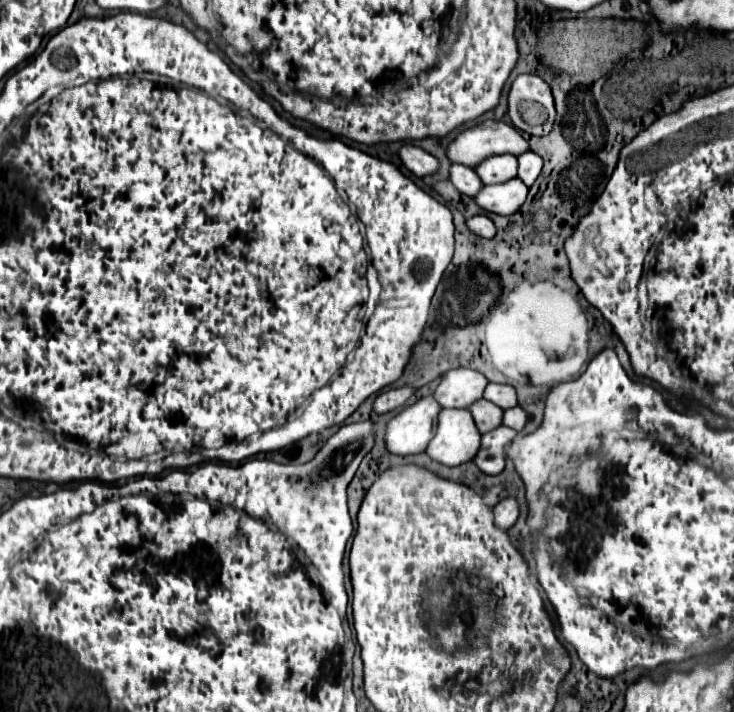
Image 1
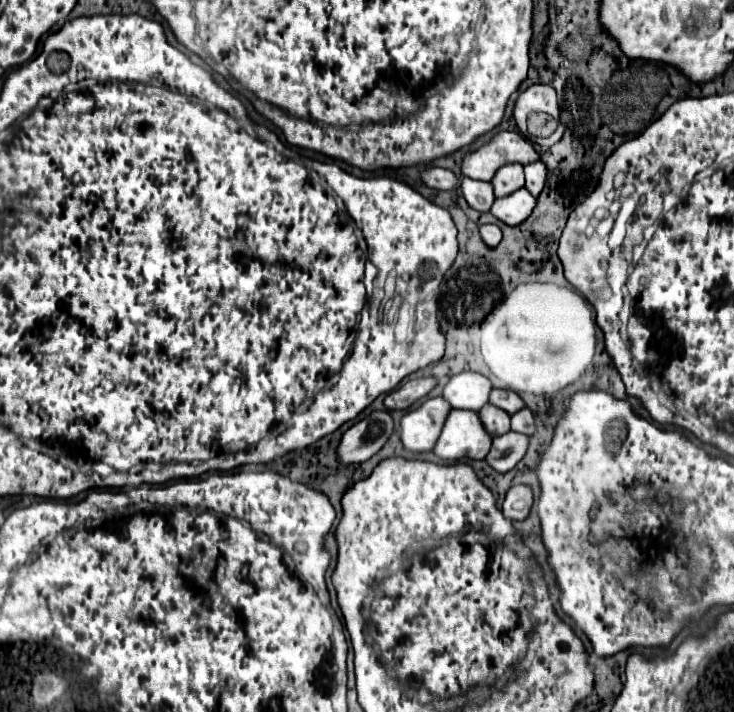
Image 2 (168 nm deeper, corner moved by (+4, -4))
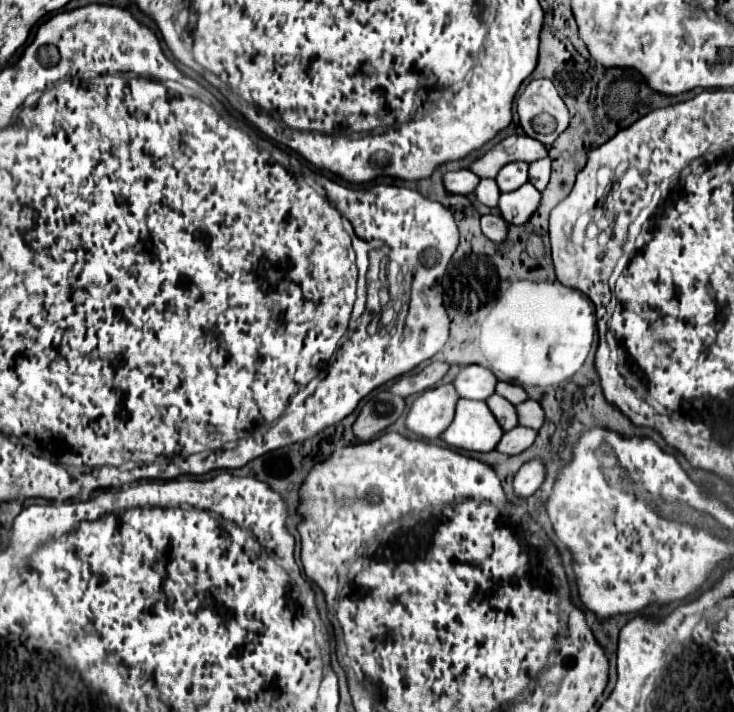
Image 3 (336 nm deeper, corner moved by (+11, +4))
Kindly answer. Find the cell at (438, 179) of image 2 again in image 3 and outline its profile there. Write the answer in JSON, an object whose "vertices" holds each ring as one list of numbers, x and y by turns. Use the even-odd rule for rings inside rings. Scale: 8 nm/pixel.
{"vertices":[[469,169,451,171,451,173,445,173,445,177,443,177,445,189,451,193,459,193,459,195,471,195,477,189,479,181,481,179,477,175,473,175,473,171,469,171]]}

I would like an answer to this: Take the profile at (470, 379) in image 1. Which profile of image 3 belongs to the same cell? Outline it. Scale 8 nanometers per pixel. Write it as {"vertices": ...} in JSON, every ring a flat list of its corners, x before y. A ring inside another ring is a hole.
{"vertices":[[481,365,463,367,461,373,457,375,457,379,453,381,459,397,477,399,477,401,485,401,487,397,491,397,495,393,497,383,499,383,499,379]]}

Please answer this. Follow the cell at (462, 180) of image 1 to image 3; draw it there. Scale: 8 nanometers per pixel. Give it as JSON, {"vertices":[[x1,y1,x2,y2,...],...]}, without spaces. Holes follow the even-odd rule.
{"vertices":[[481,179,481,183,477,185,477,193,475,197,487,205,487,207,497,207,499,203,499,197,501,197,501,191,497,187,497,181,495,179]]}

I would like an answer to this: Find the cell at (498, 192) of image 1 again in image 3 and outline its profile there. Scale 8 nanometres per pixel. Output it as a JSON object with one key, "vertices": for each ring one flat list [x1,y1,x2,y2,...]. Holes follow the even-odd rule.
{"vertices":[[525,183,517,191,501,195,499,211,507,223,521,225,531,219,531,215,537,211,539,203,541,203,541,193,531,183]]}

